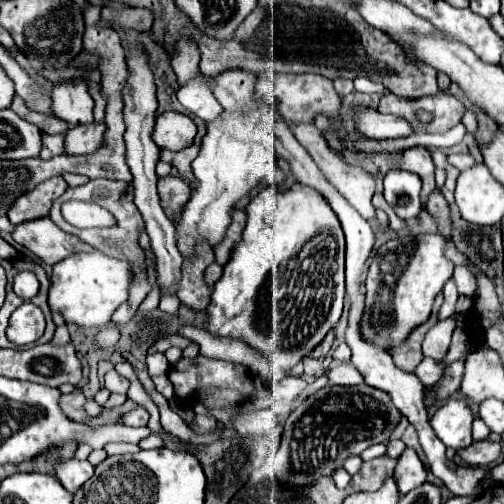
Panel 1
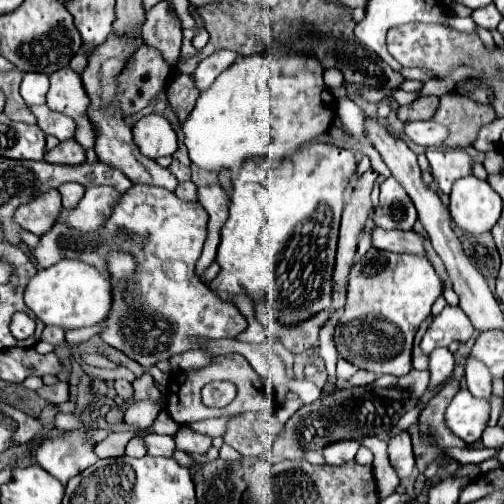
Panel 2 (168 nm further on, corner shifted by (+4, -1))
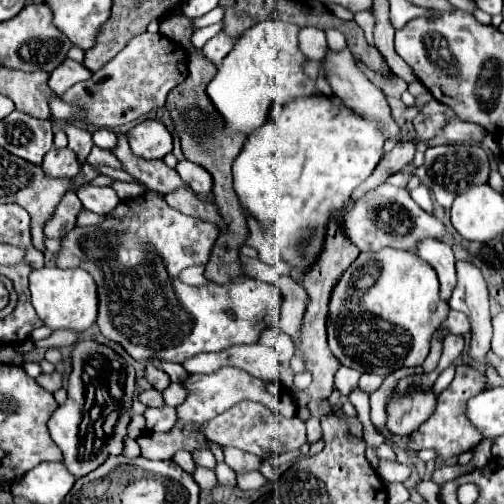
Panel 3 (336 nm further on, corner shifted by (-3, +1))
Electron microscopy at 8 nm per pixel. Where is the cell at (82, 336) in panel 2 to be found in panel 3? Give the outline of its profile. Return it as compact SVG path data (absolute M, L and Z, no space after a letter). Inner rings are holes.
M53 331L47 339L37 341L35 345L37 347L43 347L43 349L49 349L49 347L65 347L65 345L75 345L77 339L79 339L79 333L75 333L75 331Z

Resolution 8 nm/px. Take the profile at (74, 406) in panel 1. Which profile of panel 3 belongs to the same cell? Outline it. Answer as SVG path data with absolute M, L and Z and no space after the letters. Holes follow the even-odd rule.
M41 373L37 379L35 379L43 389L47 389L47 391L55 391L55 389L59 389L61 387L61 373L51 373L51 375L45 375L45 373Z

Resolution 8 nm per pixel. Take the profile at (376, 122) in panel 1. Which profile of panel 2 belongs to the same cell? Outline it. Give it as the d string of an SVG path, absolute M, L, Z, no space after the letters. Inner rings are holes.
M408 121L404 123L404 133L422 147L438 147L446 137L446 127L432 121Z

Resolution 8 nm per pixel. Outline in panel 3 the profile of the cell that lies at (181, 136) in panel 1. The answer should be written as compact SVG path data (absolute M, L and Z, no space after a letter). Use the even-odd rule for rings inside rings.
M143 121L135 125L127 133L127 139L131 151L143 159L163 159L173 149L173 139L159 121Z

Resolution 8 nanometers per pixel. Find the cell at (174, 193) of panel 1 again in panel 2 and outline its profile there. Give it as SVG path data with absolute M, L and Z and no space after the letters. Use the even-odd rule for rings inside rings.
M110 35L104 45L100 45L94 53L90 53L88 67L82 73L84 89L92 101L88 107L88 117L96 127L96 145L94 145L96 155L100 161L124 171L124 175L132 183L146 183L146 185L156 185L156 187L164 187L164 189L176 189L176 185L178 185L176 177L168 169L160 167L154 159L140 153L138 145L134 143L132 127L124 121L124 115L120 113L120 107L116 103L118 75L124 69L122 63L124 63L124 55L128 55L128 51L132 51L132 49L128 47L128 43L124 43L124 39L116 39L116 35Z

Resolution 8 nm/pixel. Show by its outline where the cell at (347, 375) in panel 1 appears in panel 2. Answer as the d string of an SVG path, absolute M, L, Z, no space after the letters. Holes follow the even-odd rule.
M358 369L358 371L348 379L348 383L350 383L350 385L364 385L364 383L372 383L374 379L376 379L374 373L368 373L368 371L364 371L364 369Z

